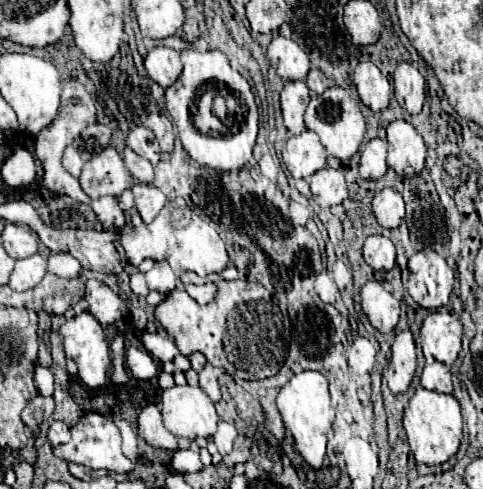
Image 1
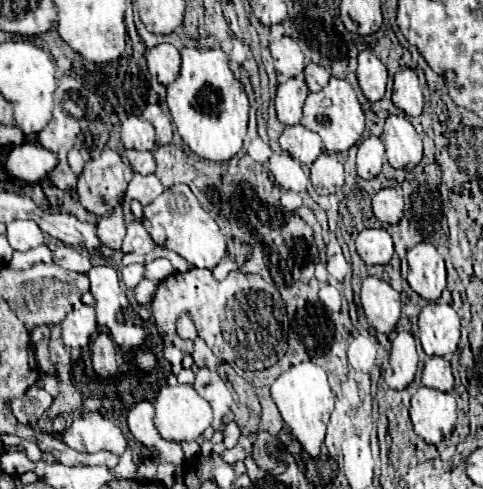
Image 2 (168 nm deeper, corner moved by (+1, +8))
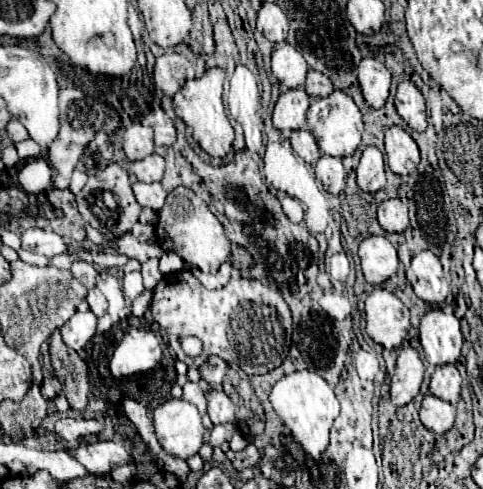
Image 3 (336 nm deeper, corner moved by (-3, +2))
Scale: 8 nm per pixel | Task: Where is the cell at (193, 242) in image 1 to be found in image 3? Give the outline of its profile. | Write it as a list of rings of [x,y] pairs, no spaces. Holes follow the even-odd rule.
[[[177,186],[167,194],[167,202],[159,210],[159,222],[155,232],[157,232],[157,242],[163,250],[179,254],[185,262],[199,266],[203,272],[215,274],[219,266],[229,260],[229,240],[225,236],[223,224],[209,210],[207,202],[203,202],[193,190],[185,186]]]

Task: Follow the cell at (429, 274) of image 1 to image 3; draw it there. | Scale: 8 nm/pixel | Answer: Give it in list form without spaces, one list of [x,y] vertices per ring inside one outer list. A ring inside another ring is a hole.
[[[429,250],[411,260],[406,279],[413,286],[415,294],[427,304],[441,304],[449,294],[449,282],[443,274],[441,262]]]

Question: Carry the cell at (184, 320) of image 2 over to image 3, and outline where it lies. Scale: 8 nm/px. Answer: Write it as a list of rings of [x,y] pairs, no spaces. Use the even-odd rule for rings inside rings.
[[[209,356],[203,362],[203,366],[199,368],[201,378],[205,382],[209,382],[211,386],[219,386],[221,384],[221,380],[225,376],[225,370],[227,370],[227,362],[223,358],[219,358],[219,356]]]

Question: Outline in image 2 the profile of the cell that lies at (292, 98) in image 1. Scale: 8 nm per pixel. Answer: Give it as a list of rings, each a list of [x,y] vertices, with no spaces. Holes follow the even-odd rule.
[[[301,76],[289,78],[279,84],[277,96],[275,96],[275,108],[277,118],[283,124],[299,124],[301,122],[301,108],[309,94],[309,88]]]

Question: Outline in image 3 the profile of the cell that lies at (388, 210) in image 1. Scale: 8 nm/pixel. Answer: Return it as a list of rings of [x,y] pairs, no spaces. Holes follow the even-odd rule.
[[[399,198],[383,200],[377,208],[377,218],[379,218],[381,228],[389,234],[405,232],[409,228],[408,208],[403,206],[403,202]]]

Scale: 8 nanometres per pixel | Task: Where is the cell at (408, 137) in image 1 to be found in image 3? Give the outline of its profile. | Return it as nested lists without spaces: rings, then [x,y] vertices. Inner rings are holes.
[[[391,126],[385,132],[387,164],[395,174],[407,176],[419,166],[419,148],[415,140],[399,126]]]

